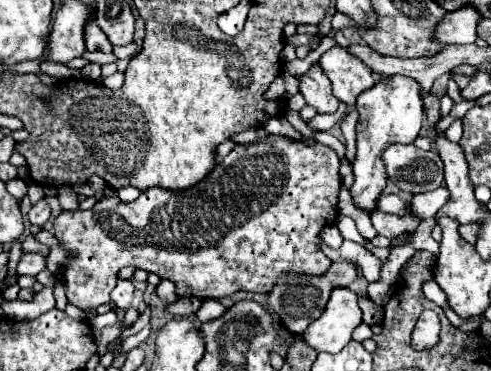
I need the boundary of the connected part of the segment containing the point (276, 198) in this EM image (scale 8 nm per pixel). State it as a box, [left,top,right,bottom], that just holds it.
[54,135,340,309]

